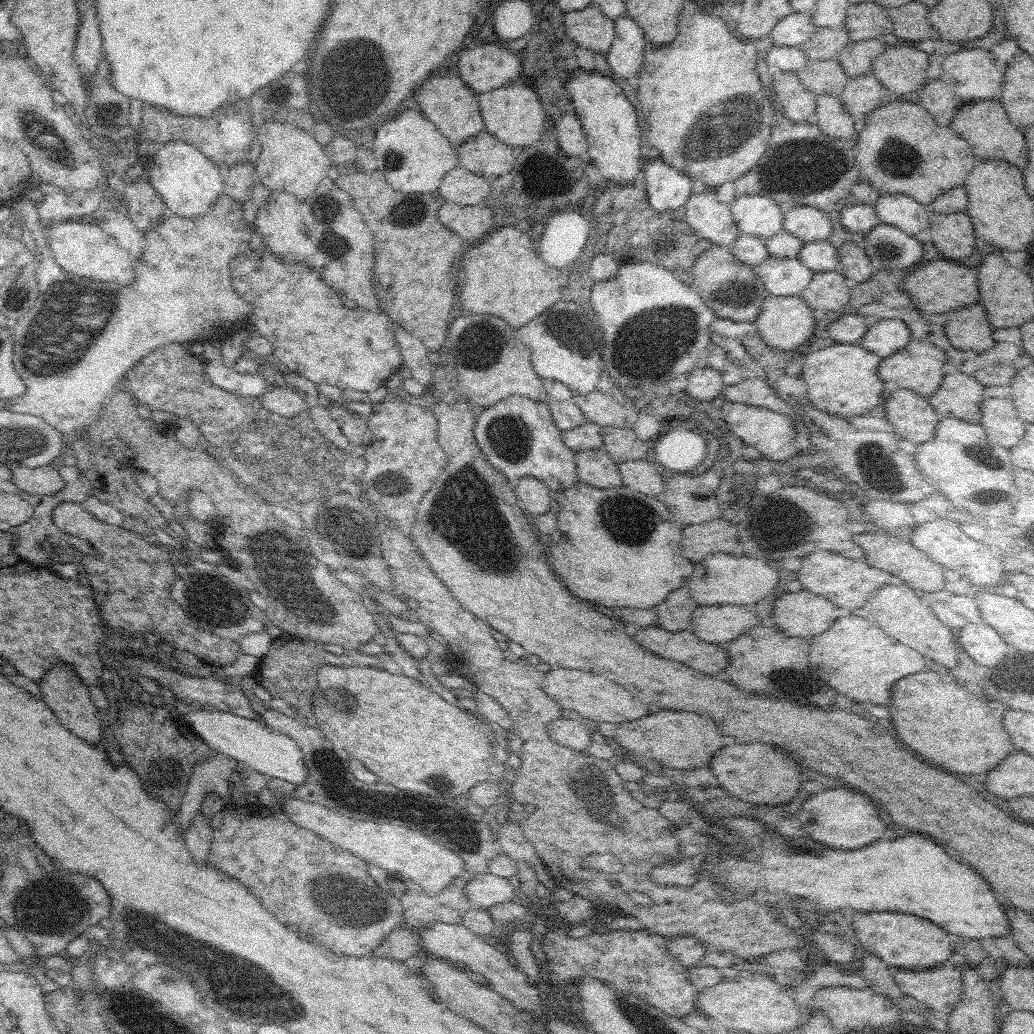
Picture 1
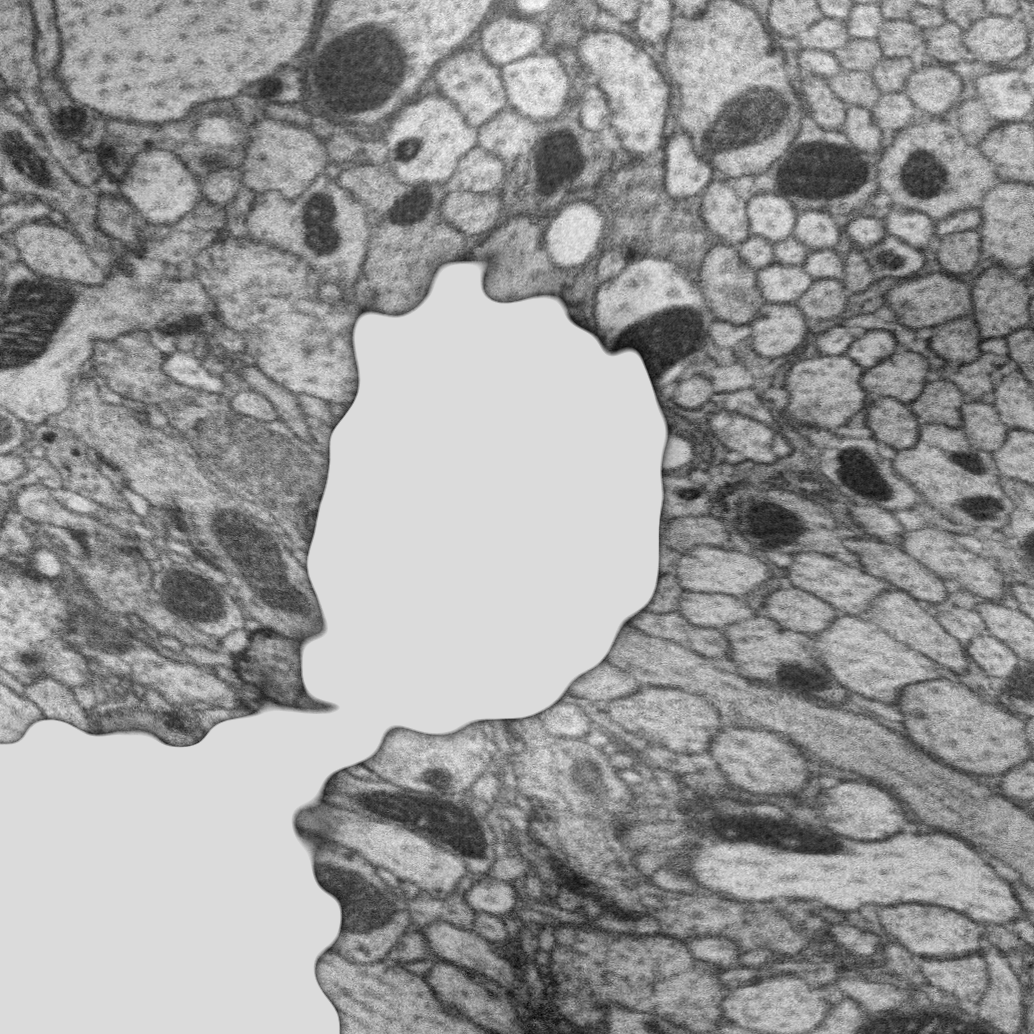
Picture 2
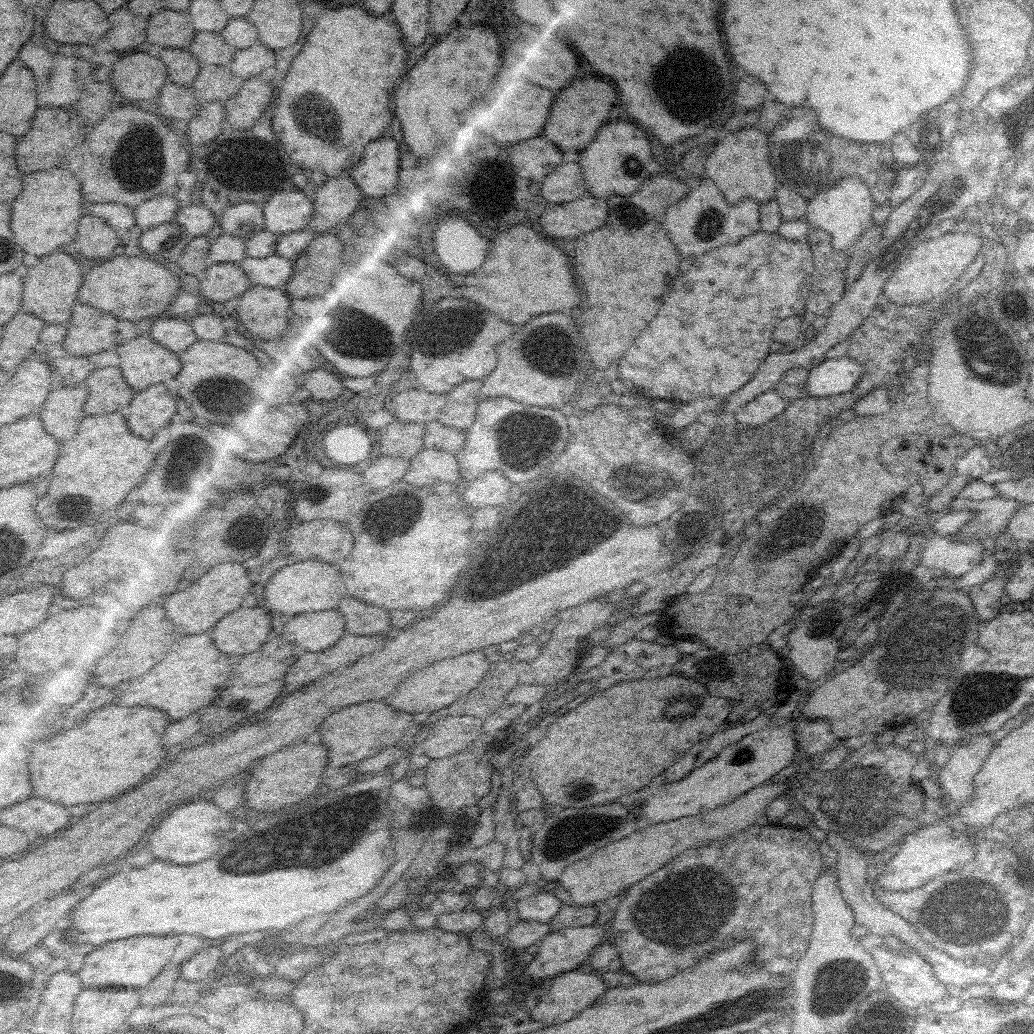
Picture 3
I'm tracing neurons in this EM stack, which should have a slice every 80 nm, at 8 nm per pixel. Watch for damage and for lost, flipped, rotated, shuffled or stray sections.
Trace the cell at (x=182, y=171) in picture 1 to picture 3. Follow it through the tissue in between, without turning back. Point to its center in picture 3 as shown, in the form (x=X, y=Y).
(x=844, y=211)

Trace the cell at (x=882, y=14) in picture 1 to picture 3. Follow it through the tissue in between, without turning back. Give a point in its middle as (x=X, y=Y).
(x=173, y=29)

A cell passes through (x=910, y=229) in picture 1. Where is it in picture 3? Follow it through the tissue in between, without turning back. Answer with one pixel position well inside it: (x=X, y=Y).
(x=162, y=209)

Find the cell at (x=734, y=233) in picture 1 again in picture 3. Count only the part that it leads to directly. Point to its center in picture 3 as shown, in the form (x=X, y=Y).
(x=337, y=198)

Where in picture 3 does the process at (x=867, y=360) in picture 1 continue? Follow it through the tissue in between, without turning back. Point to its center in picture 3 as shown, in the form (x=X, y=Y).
(x=219, y=382)

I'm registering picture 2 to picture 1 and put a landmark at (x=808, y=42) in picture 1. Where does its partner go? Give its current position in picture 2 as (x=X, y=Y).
(x=843, y=47)

